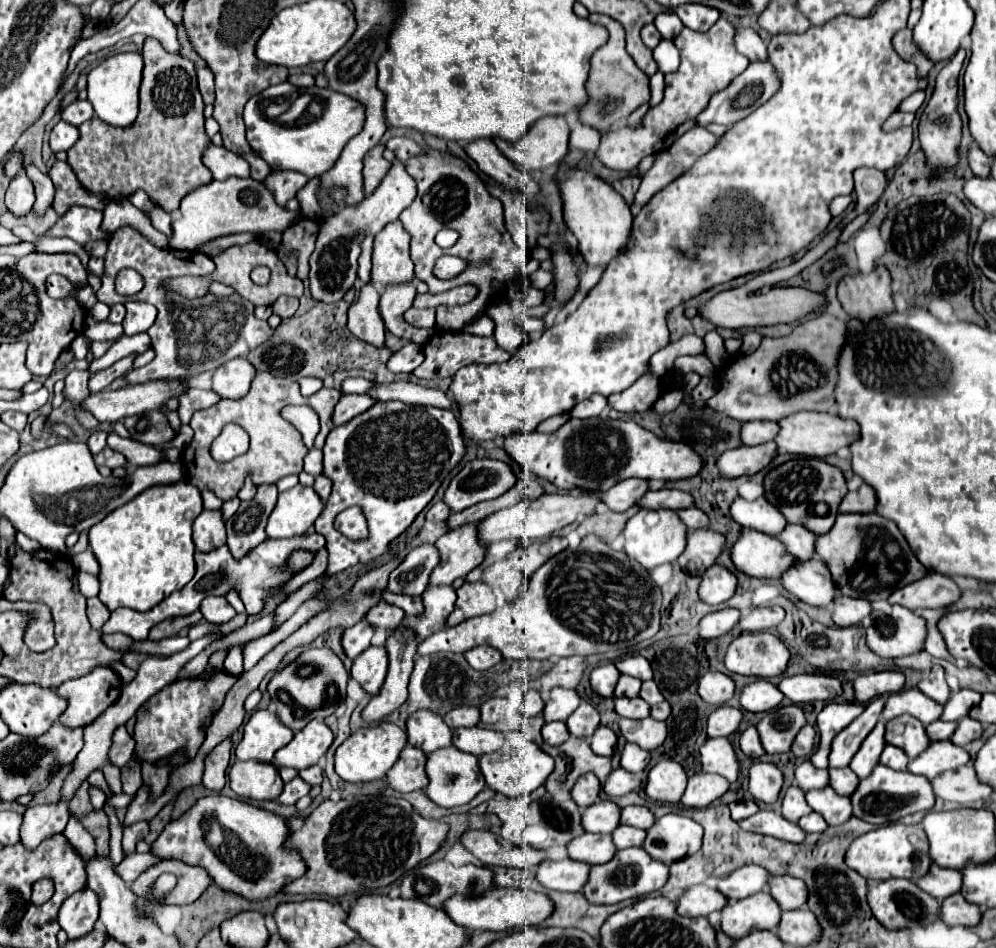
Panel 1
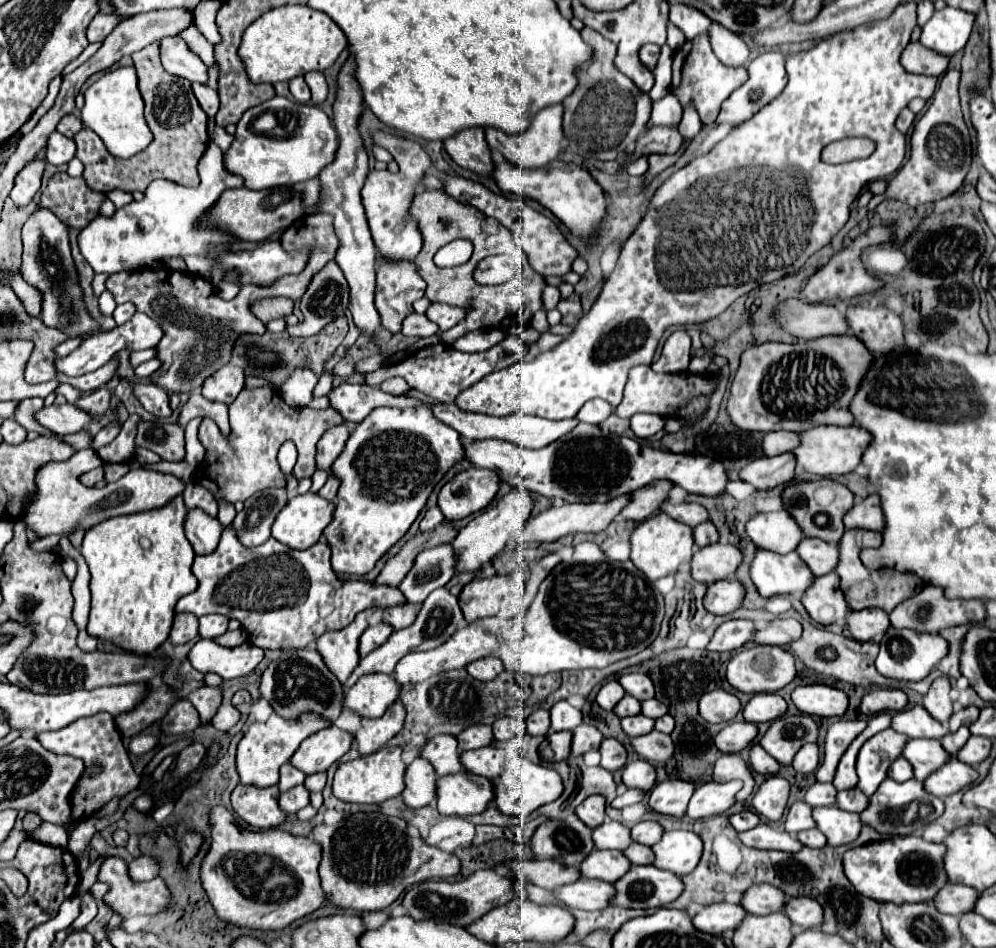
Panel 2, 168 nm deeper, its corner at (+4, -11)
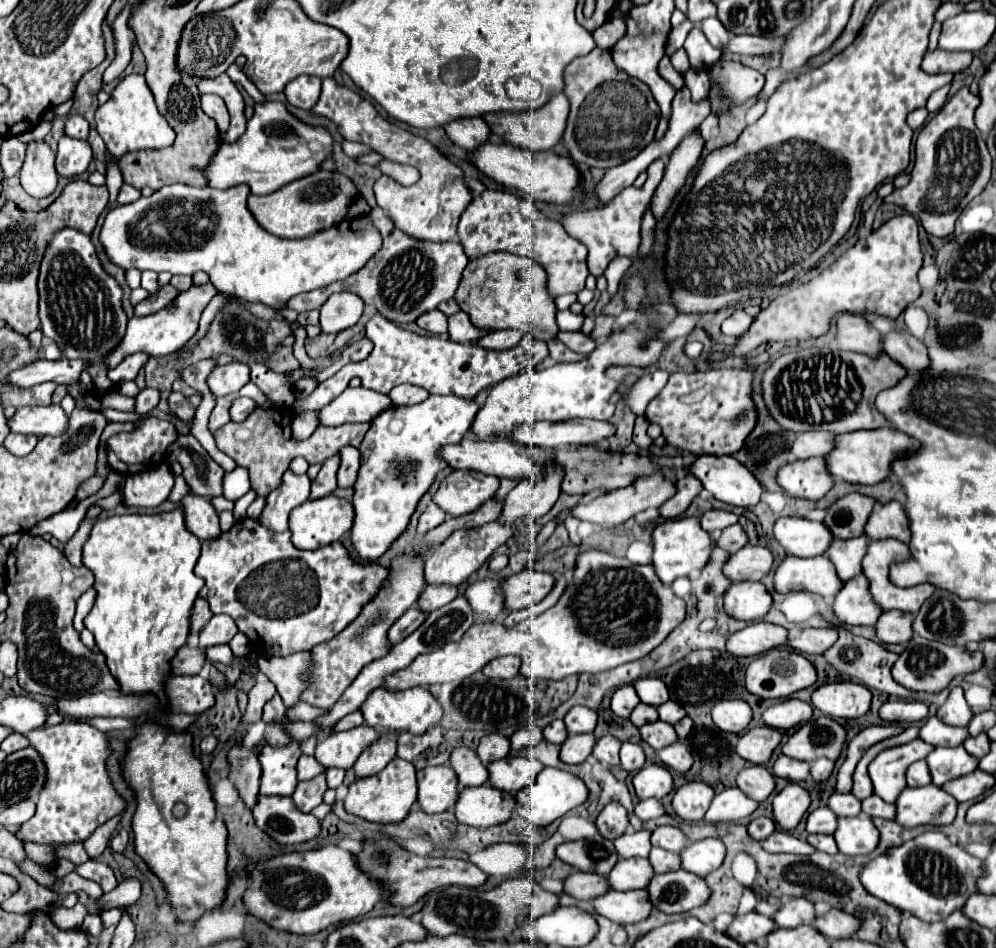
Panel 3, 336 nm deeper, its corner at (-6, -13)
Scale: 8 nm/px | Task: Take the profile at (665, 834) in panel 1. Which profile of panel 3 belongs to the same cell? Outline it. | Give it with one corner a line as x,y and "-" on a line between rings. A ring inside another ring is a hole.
702,839
696,843
690,843
682,853
682,869
696,873
698,877
706,877
708,873
716,871
724,857
726,847
720,839

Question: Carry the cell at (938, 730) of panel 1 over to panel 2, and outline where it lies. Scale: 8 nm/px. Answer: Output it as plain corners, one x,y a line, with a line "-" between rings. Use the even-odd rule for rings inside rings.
960,727
956,733
948,733
948,735
944,735
944,737
940,739
940,743
944,745
944,751
946,751
948,755
956,755
958,749
968,741
968,737
970,737
968,727

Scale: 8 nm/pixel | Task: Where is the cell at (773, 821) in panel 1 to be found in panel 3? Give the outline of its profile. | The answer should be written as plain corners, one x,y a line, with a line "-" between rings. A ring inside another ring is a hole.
774,831
768,839
762,841
762,847
768,853
796,853
796,855
812,855
814,847
804,839
794,837
788,831

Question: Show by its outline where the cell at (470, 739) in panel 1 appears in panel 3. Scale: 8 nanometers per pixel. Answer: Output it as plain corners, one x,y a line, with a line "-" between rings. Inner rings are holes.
504,757
486,765
490,771
490,785
506,793
518,793
522,787
530,787
538,777
538,771
544,769
536,759
526,757

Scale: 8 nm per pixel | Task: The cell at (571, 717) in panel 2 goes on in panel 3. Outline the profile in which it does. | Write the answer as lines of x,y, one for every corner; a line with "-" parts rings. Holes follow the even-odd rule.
582,705
572,707
572,709
568,711
568,715
564,717
564,723
566,723
570,735
592,733
594,727
596,727
596,721
598,721
596,711
588,709
588,707
582,707

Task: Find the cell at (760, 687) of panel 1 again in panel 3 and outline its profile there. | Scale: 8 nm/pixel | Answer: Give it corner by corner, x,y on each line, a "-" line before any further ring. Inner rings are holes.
788,699
788,701
780,701
776,705
772,705
770,709
764,711
764,723
776,729
792,729
800,723
806,723
812,719
812,705
798,701
798,699

